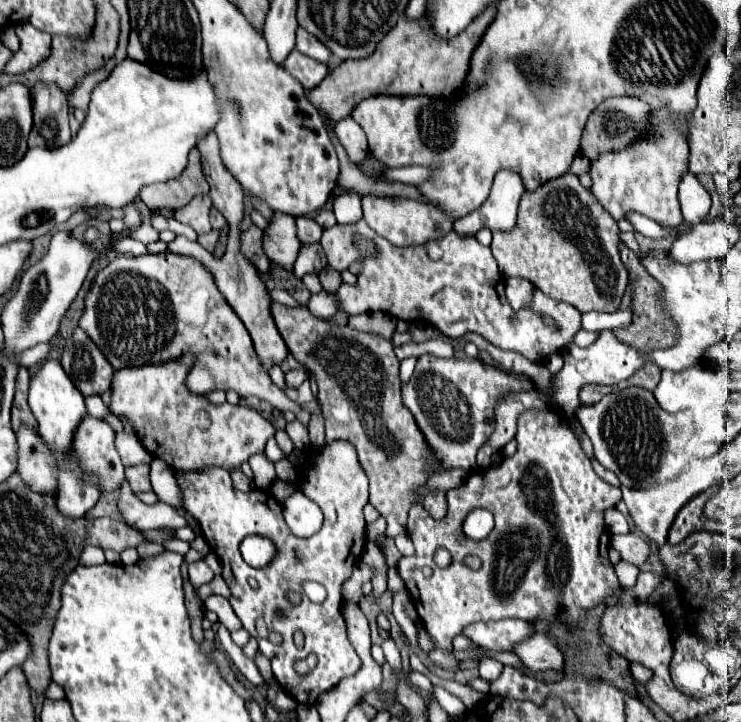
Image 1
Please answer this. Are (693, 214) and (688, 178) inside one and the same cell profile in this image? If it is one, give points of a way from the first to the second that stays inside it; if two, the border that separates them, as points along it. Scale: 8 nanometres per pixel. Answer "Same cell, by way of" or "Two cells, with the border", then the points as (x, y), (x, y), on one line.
Same cell, by way of (695, 196)

